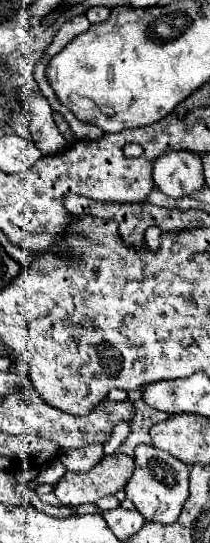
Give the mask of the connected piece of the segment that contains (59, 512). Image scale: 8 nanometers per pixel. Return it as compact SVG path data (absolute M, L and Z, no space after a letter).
M21 482L17 484L17 494L19 494L19 496L27 496L27 498L29 498L29 502L33 504L35 509L57 518L70 517L76 513L76 508L67 506L54 507L40 501L36 493L33 490L23 488L23 484L21 484Z

